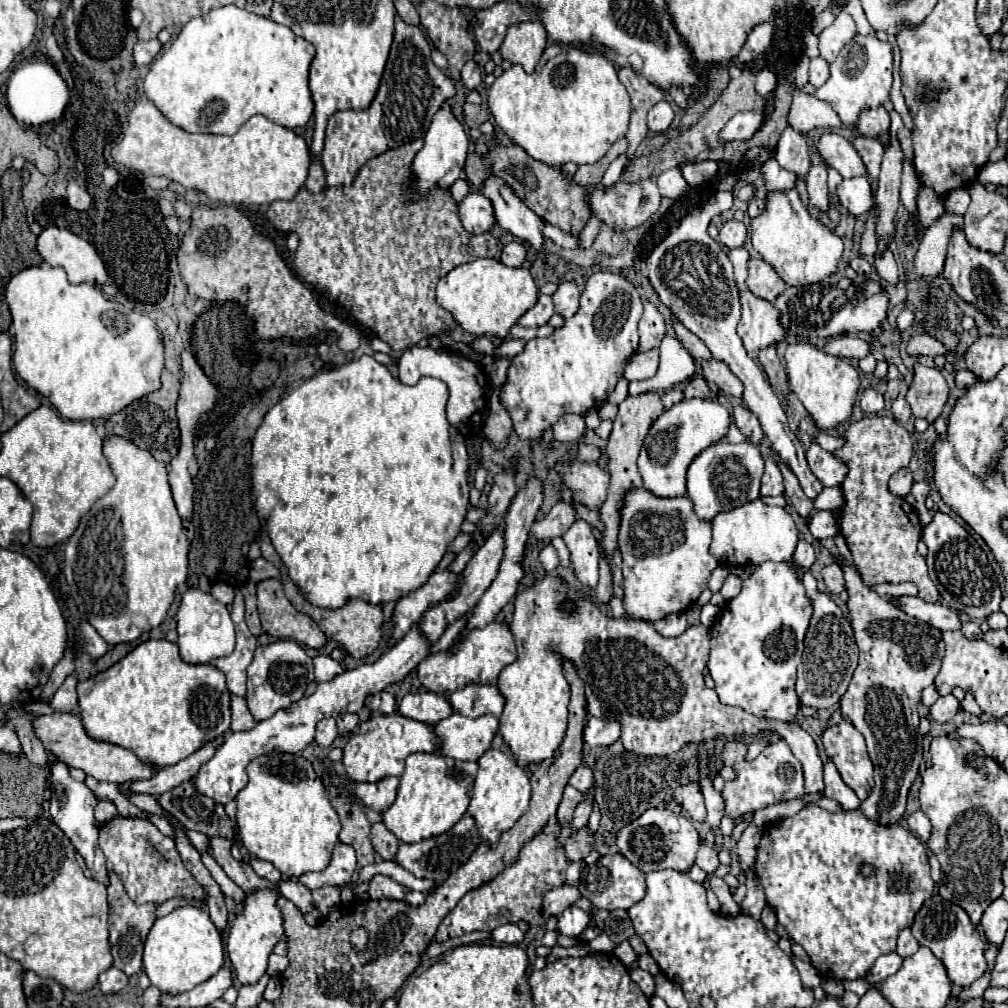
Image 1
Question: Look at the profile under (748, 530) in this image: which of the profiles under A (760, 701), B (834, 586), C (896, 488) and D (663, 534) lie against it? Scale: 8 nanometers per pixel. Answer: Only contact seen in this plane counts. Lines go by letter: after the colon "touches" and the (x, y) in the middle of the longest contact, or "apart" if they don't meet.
A: touches (774, 561)
B: apart
C: apart
D: touches (709, 546)

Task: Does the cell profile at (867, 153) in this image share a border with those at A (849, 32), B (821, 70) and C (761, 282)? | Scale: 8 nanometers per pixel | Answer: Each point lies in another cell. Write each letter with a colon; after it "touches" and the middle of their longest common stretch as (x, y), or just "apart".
A: apart
B: apart
C: apart

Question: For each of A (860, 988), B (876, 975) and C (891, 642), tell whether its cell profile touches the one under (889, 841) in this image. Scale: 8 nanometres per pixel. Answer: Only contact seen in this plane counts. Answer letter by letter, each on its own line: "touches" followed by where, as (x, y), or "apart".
A: touches (854, 979)
B: touches (877, 958)
C: touches (874, 821)

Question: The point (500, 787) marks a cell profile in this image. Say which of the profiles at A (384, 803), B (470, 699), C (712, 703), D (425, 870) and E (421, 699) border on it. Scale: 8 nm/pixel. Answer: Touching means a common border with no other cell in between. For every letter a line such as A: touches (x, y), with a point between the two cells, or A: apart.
A: apart
B: apart
C: touches (517, 763)
D: touches (474, 826)
E: apart

